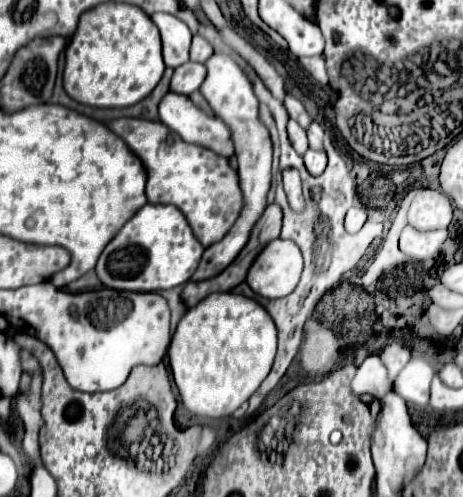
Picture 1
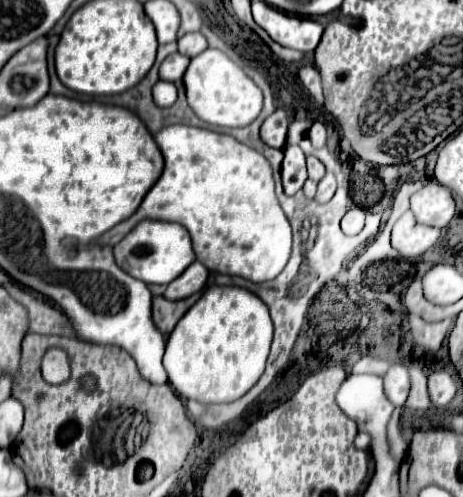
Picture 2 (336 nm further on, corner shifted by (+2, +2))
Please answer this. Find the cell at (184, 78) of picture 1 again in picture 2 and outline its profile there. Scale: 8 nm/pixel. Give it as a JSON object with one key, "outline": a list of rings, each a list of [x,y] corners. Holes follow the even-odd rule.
{"outline":[[[171,53],[169,57],[165,57],[165,61],[159,67],[159,77],[163,81],[179,81],[189,65],[189,57],[181,55],[181,53]]]}

